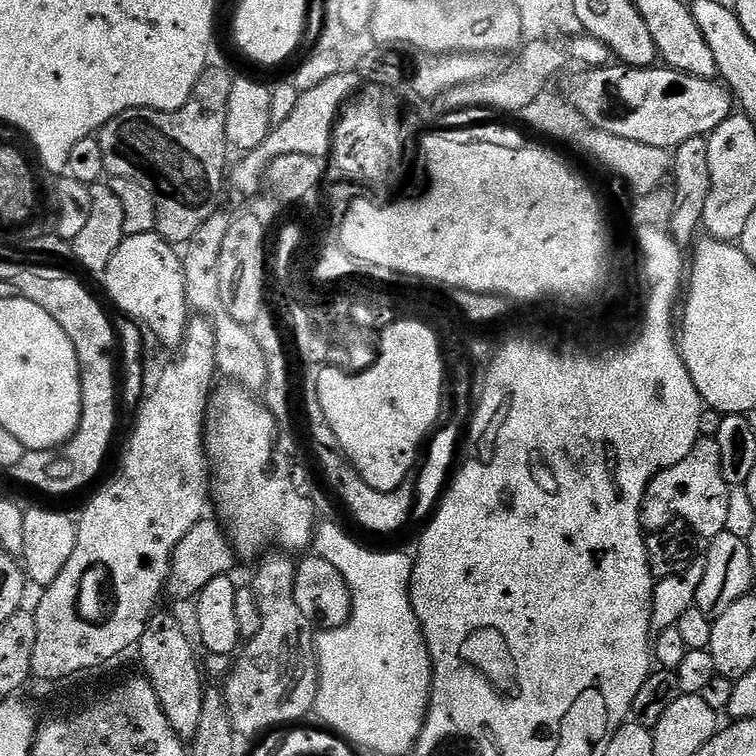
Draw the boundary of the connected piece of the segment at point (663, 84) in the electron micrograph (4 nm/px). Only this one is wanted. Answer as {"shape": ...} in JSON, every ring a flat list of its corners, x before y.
{"shape":[[607,64,574,80,568,102,587,125,646,146,674,150,688,139,707,137,734,108,731,92,719,81,694,77,667,66,631,68]]}

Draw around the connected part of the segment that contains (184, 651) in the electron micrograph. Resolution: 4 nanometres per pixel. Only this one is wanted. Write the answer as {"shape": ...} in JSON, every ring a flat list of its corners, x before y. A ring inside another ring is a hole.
{"shape":[[157,611,148,620,138,645,139,652,140,660,144,663,143,675,152,684,170,726,177,736,191,738,198,730,198,721,202,718,206,681,200,677,200,664,196,661,196,652,183,626,174,617]]}

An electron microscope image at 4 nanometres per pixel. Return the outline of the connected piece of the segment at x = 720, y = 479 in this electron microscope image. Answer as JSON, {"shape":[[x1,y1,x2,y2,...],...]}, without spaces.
{"shape":[[714,438,697,440,694,450,650,483,640,507,640,522,648,532,656,532,677,520,688,525,697,537,711,538,726,529,726,510,730,506,730,485,722,474,722,454]]}

